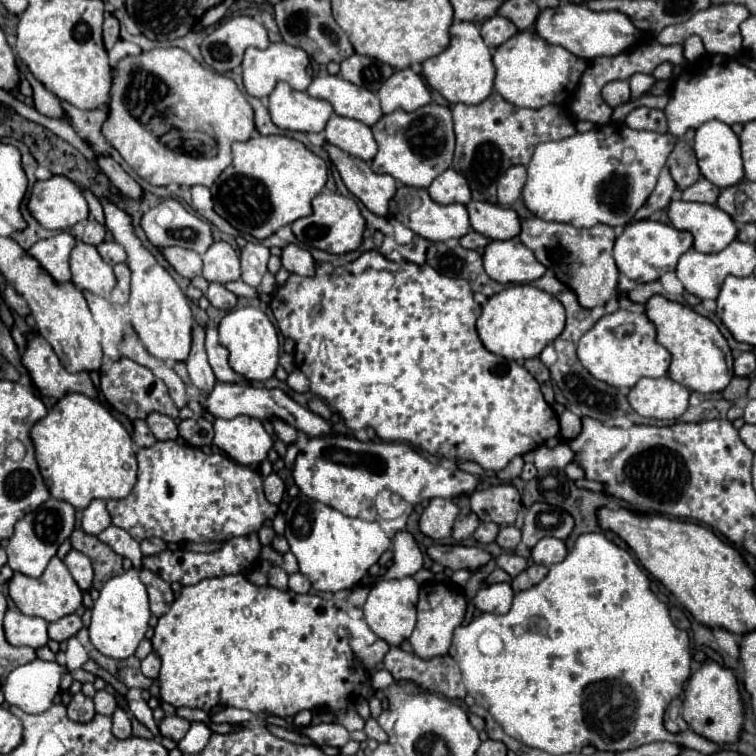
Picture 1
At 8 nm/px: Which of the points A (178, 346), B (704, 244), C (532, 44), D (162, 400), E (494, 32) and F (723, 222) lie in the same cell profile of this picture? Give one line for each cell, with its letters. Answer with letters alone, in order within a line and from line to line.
A
B F
C
D
E

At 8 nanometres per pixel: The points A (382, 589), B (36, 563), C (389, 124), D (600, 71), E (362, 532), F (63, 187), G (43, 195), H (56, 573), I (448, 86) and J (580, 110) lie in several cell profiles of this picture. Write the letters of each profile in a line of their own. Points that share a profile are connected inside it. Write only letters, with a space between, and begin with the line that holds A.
A
B
C
D J
E
F G
H
I

